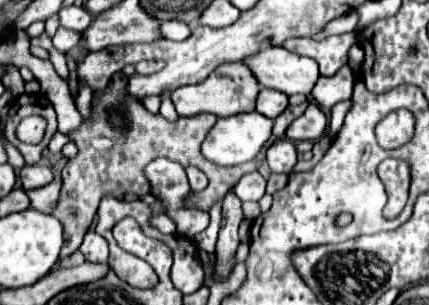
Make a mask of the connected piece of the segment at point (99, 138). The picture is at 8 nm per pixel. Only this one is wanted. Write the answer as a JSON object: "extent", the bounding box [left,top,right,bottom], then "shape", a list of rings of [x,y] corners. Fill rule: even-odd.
{"extent":[52,75,256,257],"shape":[[[122,75],[110,81],[104,91],[96,93],[92,97],[90,119],[84,119],[78,129],[68,133],[68,139],[72,139],[78,147],[78,155],[74,159],[68,159],[66,167],[62,169],[64,185],[60,191],[60,201],[52,211],[52,215],[64,225],[64,249],[60,257],[68,257],[80,247],[88,227],[96,217],[102,195],[112,193],[122,199],[122,195],[128,191],[136,195],[146,195],[150,191],[150,185],[144,177],[144,167],[158,157],[176,161],[182,167],[194,165],[206,173],[210,183],[204,191],[198,191],[198,209],[202,211],[210,211],[214,203],[222,201],[228,189],[232,189],[242,175],[256,171],[256,161],[236,167],[218,167],[210,161],[204,161],[204,157],[200,155],[200,143],[204,141],[210,127],[216,123],[216,115],[198,113],[192,117],[178,117],[176,121],[166,121],[160,113],[150,113],[140,101],[132,99],[126,91],[127,82],[126,75]],[[112,113],[122,115],[126,123],[112,125]]]}

